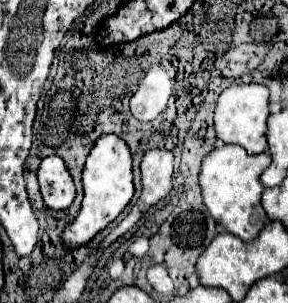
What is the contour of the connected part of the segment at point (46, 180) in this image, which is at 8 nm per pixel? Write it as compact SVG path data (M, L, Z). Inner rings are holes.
M47 156L37 170L43 202L53 210L65 210L75 198L75 186L65 162L59 156Z

